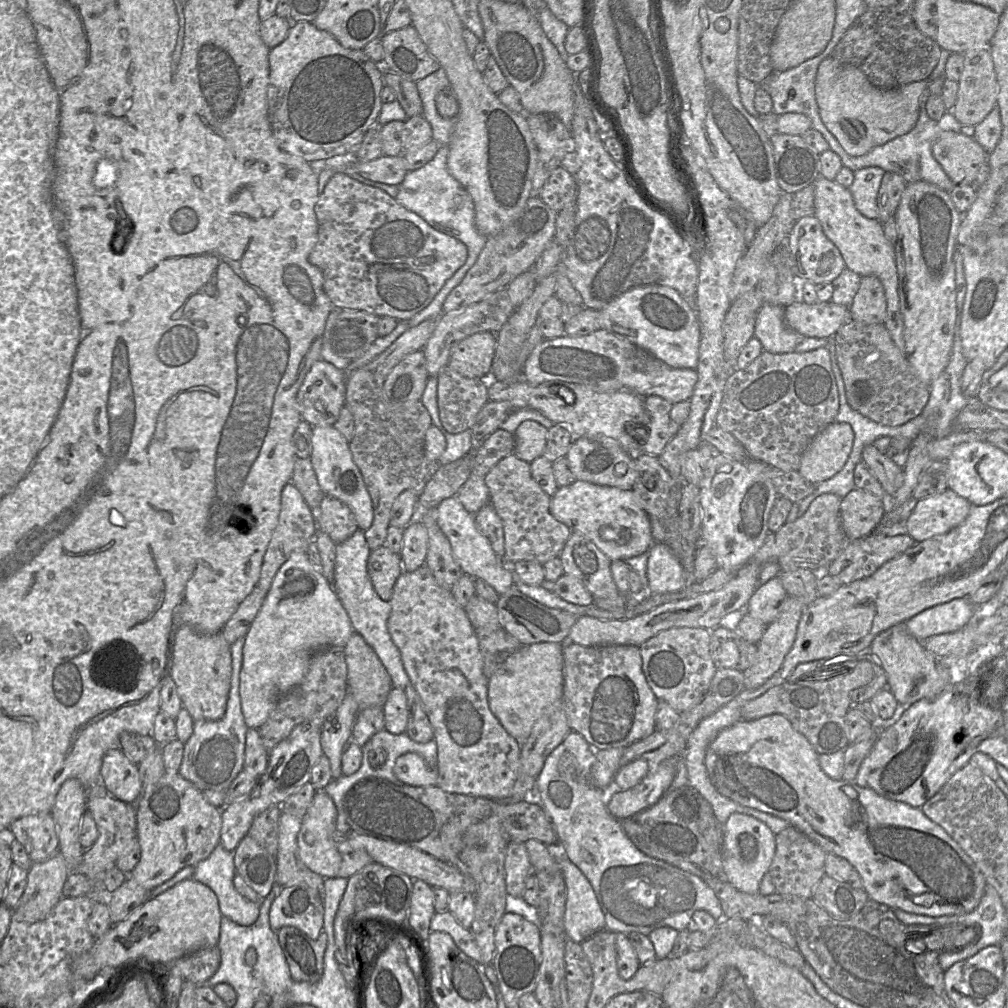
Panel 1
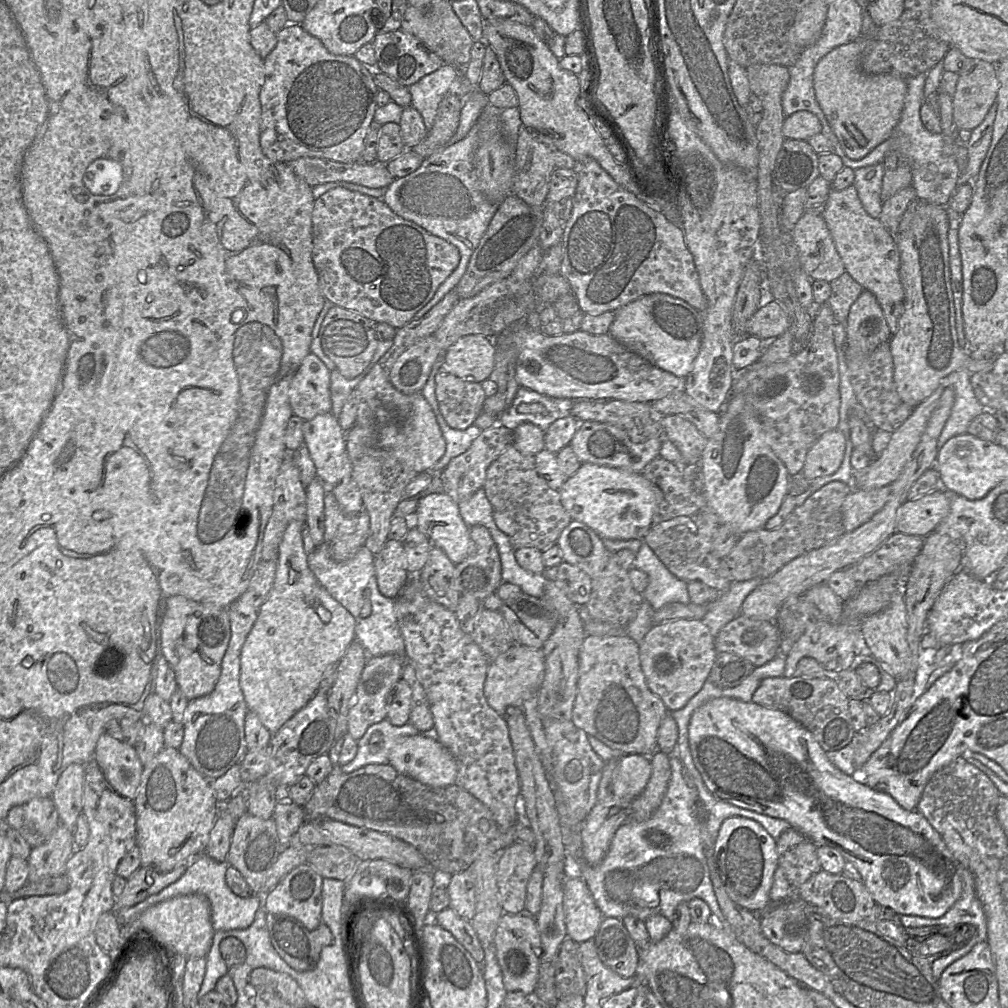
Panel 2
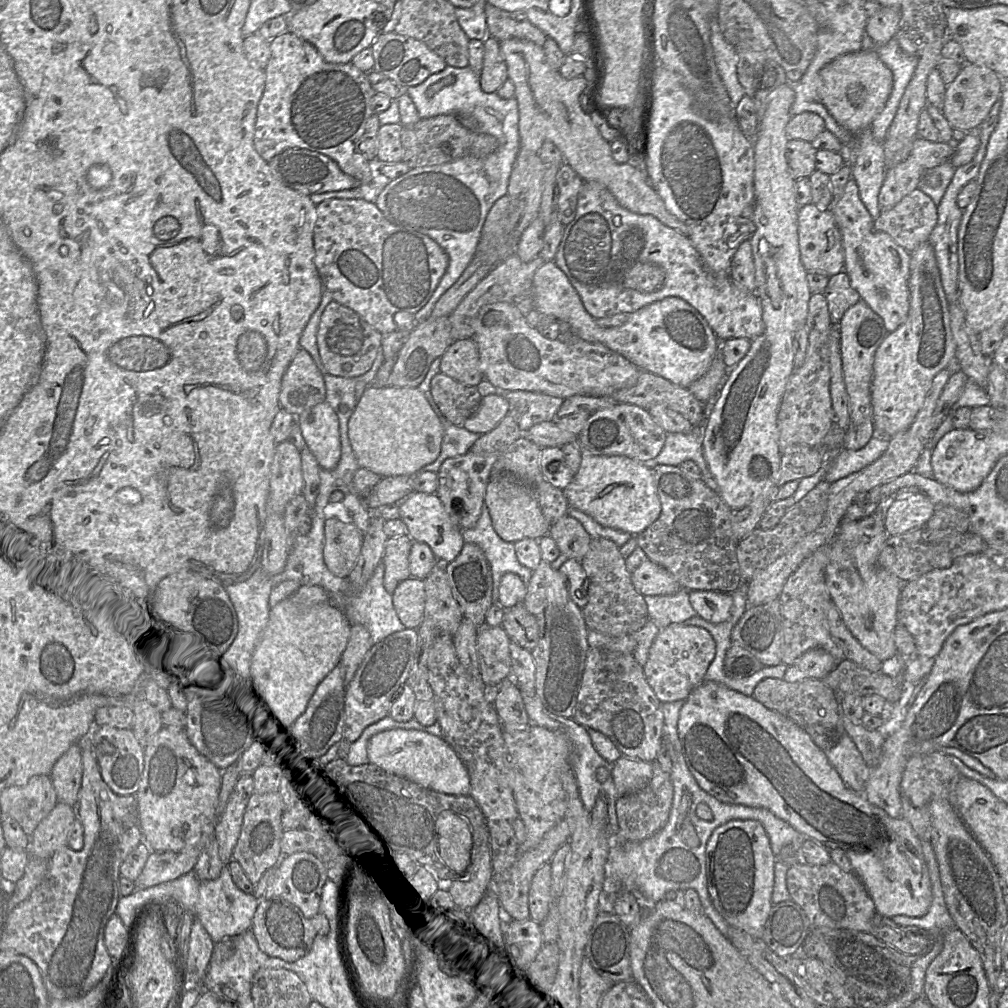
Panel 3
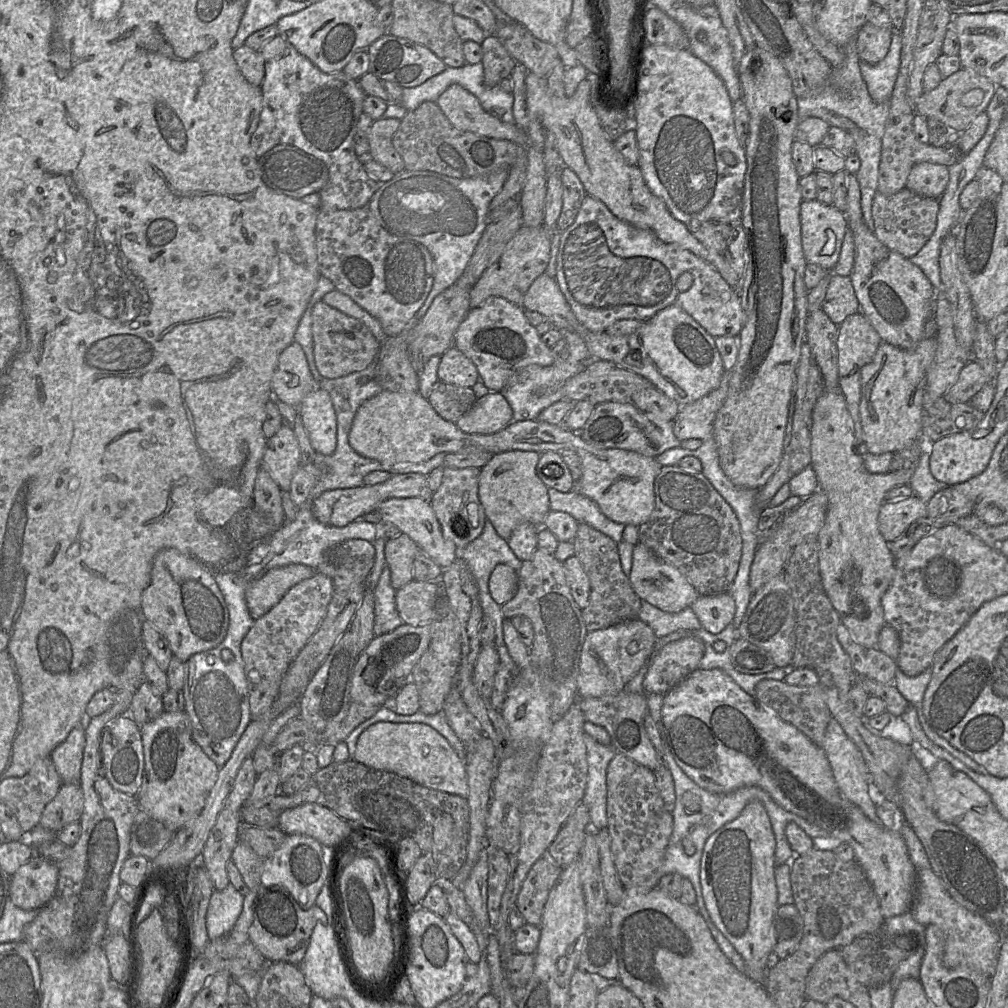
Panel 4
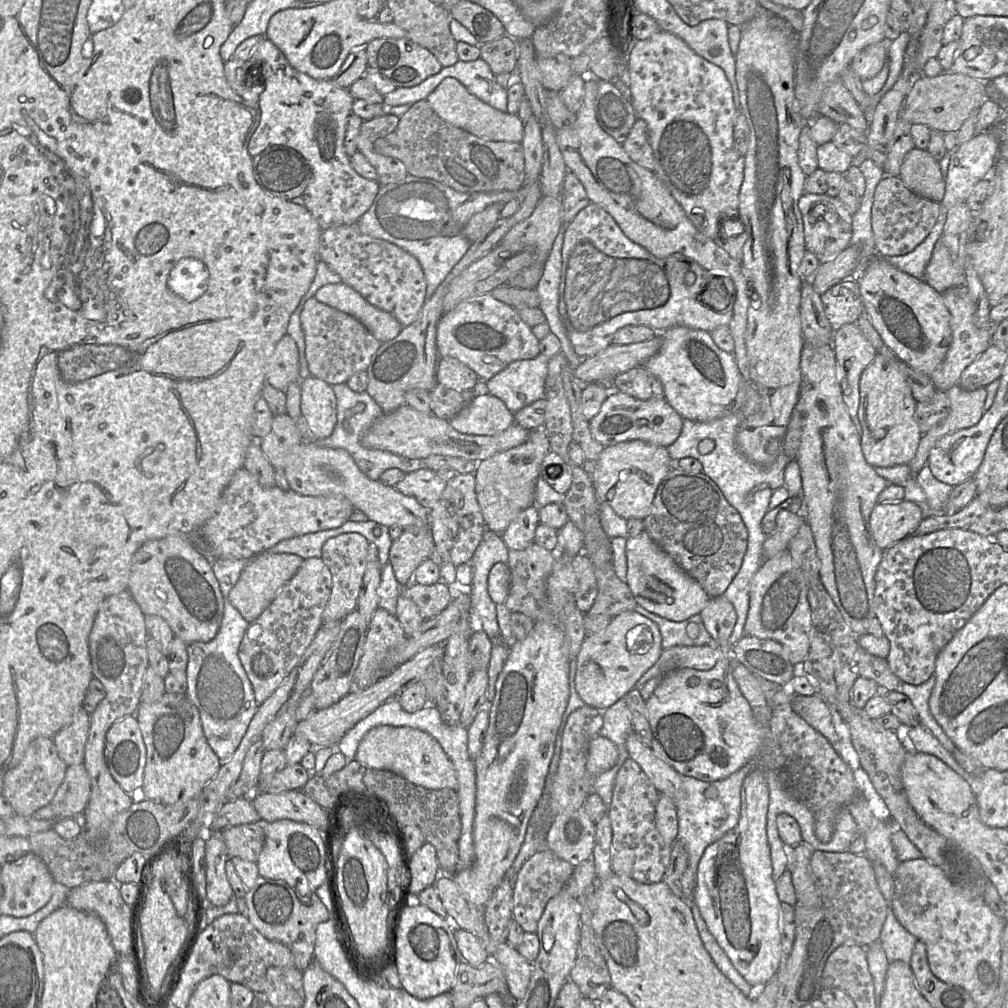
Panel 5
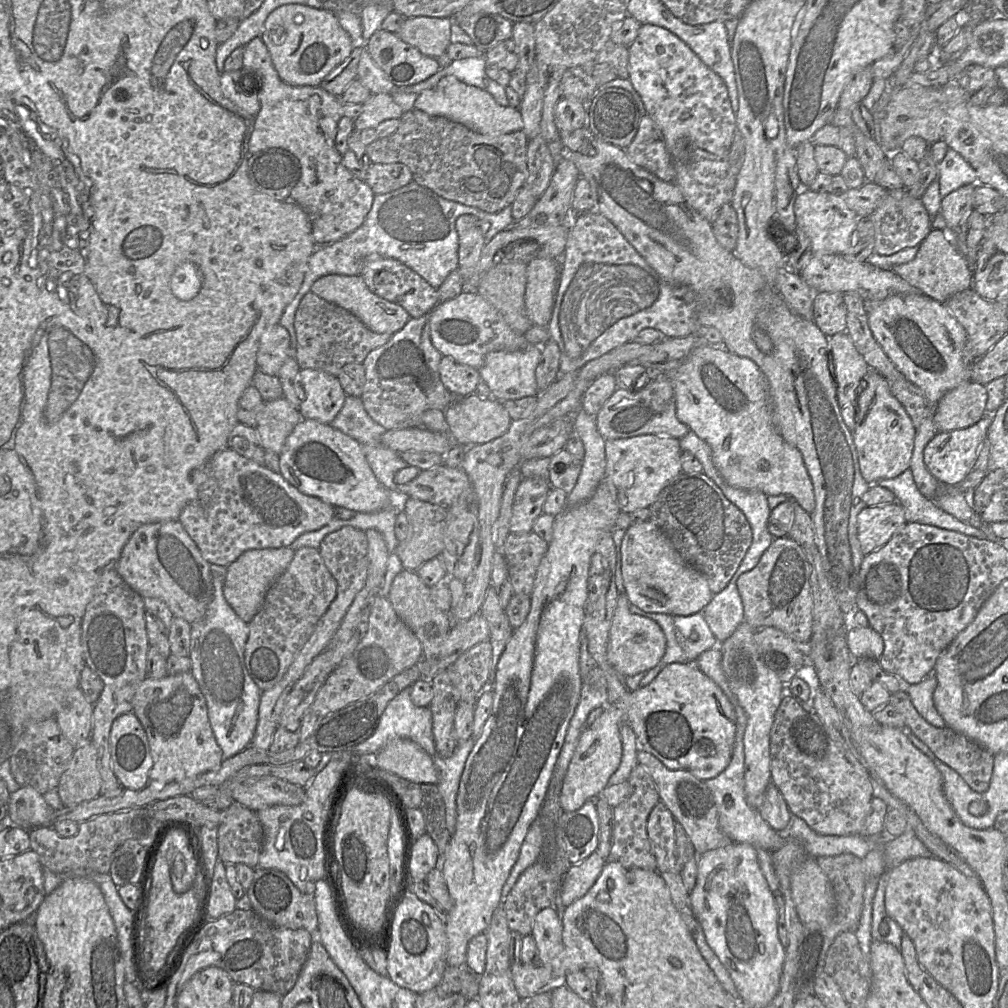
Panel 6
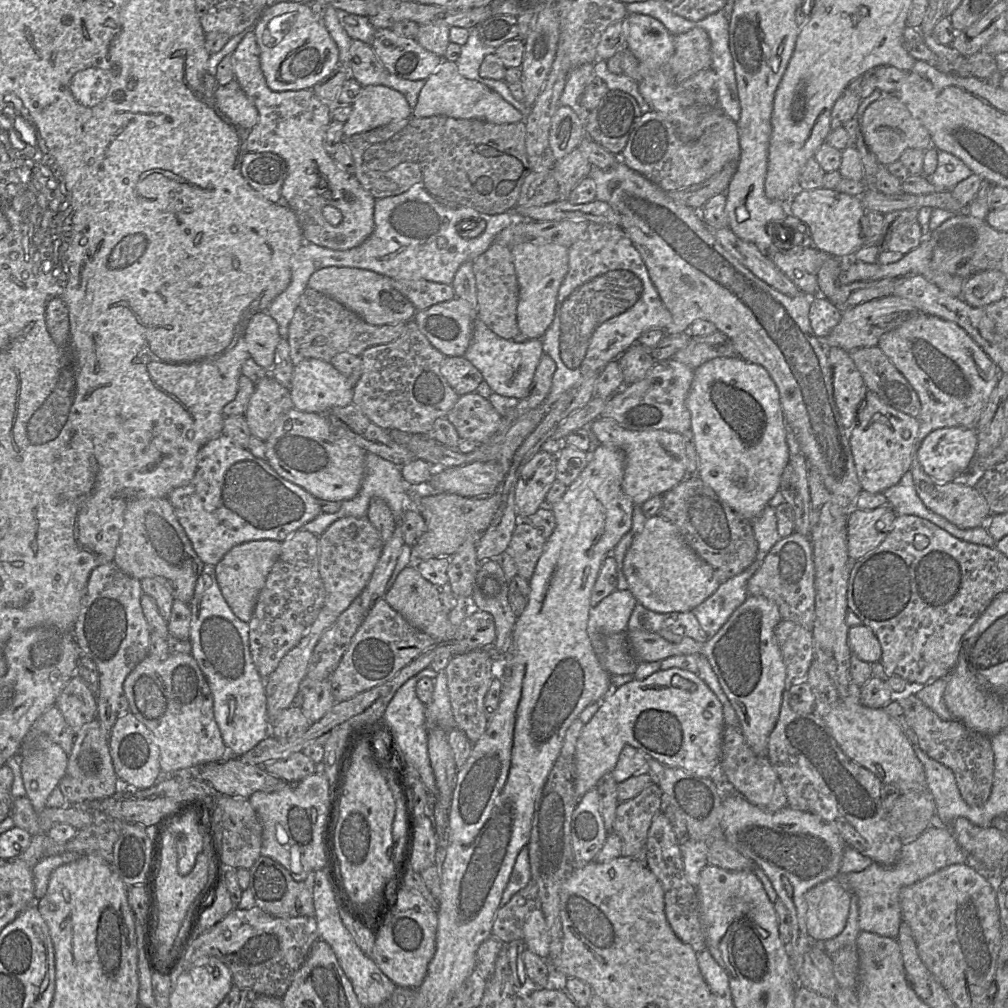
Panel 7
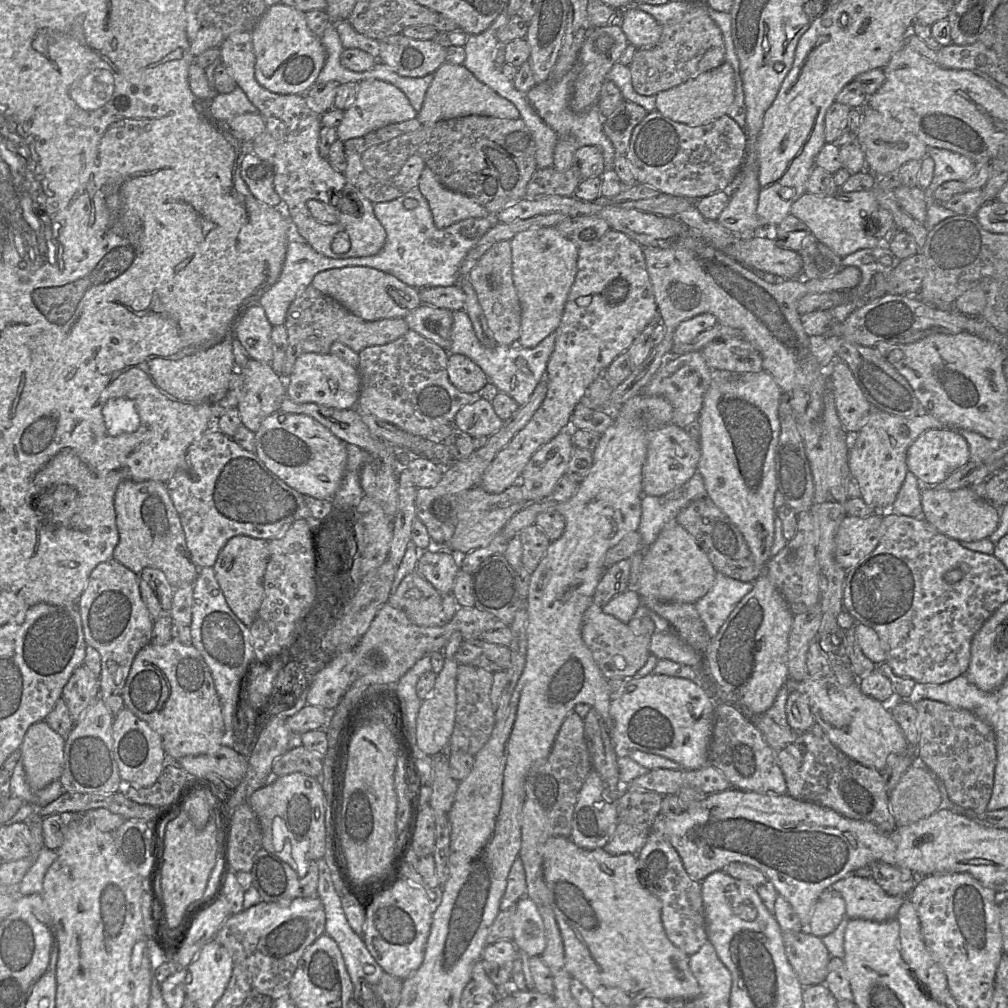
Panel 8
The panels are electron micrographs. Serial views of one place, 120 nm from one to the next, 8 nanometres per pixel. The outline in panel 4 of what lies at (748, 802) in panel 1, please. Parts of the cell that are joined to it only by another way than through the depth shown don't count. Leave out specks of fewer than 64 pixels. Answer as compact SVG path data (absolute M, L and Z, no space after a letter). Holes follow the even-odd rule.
M697 668L685 679L683 679L675 688L665 694L661 717L663 725L662 740L667 750L671 753L675 762L682 769L682 771L697 785L709 792L718 794L732 792L745 786L757 786L763 789L783 809L799 815L808 822L825 830L829 834L829 837L835 838L841 843L847 843L852 847L855 857L854 860L861 866L870 885L872 886L879 900L881 914L885 919L910 912L916 892L917 870L909 858L904 839L898 831L890 830L881 823L876 823L870 820L858 806L854 805L843 796L836 783L829 760L821 746L818 746L811 741L795 726L782 720L775 713L775 711L764 705L756 697L746 693L729 675L719 668L710 670Z

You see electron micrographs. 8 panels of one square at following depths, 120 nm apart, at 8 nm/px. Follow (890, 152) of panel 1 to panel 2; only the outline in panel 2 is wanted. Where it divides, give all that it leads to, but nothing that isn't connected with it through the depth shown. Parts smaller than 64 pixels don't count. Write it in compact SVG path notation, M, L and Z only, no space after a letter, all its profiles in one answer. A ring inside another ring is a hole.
M920 73L917 76L905 79L907 84L907 93L897 126L888 139L877 145L862 159L853 160L846 155L840 142L827 129L826 122L822 122L824 131L821 131L821 133L829 139L834 147L834 153L842 159L844 166L852 168L853 170L883 163L885 155L890 150L899 152L907 159L910 165L912 172L911 186L916 191L917 199L932 203L934 205L947 206L952 194L959 185L960 168L955 160L955 157L943 154L944 138L942 133L937 134L928 131L921 121L920 109L925 101L924 87L926 77L927 73Z

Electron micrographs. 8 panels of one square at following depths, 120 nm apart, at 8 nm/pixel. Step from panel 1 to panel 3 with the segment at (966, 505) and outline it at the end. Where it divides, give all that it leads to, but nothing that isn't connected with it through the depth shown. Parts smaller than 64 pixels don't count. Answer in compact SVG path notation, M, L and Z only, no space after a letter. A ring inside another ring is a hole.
M922 492L893 500L886 512L885 527L890 535L899 535L925 525L935 504Z

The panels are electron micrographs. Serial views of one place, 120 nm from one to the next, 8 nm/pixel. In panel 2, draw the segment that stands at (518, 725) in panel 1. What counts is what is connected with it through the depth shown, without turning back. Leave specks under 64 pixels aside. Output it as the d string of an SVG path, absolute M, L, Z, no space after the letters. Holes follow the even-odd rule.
M514 644L509 650L490 662L484 695L487 703L498 714L505 717L510 706L522 706L523 702L536 694L545 675L545 657L541 649Z

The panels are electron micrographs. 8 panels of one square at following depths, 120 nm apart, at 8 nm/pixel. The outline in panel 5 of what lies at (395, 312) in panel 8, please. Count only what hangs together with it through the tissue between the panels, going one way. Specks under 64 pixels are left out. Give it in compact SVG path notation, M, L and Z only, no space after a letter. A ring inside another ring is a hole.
M343 282L322 286L314 297L356 318L381 343L396 338L403 328L392 314L373 306Z

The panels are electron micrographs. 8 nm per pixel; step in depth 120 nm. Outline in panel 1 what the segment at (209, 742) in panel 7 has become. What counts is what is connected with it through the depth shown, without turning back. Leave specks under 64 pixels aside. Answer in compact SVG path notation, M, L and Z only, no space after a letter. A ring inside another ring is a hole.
M165 772L157 781L145 785L140 797L136 800L137 843L141 849L141 858L130 875L140 886L152 890L171 879L186 866L196 866L210 856L220 844L221 809L209 804L202 791L184 779L179 773Z

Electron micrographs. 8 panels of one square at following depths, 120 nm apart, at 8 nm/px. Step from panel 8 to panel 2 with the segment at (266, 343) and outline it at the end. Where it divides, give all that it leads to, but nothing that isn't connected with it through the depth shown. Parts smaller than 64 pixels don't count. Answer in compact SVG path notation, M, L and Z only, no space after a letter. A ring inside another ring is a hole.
M312 352L293 376L288 397L292 413L303 421L331 413L330 370Z

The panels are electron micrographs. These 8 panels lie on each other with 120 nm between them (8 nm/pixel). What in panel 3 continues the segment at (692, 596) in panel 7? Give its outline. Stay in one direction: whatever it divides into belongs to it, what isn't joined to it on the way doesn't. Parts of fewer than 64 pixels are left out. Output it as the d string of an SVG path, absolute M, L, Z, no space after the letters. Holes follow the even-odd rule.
M649 558L631 573L631 581L643 596L673 595L682 588L671 573Z

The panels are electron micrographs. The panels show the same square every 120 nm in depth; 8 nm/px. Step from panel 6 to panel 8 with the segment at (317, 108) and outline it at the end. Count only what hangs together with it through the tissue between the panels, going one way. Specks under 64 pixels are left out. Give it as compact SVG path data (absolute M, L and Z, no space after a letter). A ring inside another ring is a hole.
M238 31L229 35L219 47L220 60L230 71L236 84L244 91L249 101L257 108L258 113L265 122L265 130L251 143L251 150L260 159L273 166L274 190L282 200L283 210L293 231L299 235L318 253L333 259L345 259L351 257L365 257L377 254L386 242L386 231L375 217L373 203L344 176L335 170L327 158L322 158L318 151L319 132L322 127L321 115L313 111L306 95L278 94L262 87L255 79L255 54L253 51L251 32ZM309 200L319 200L329 205L329 212L337 217L335 224L323 224L316 220L307 208ZM338 232L344 232L349 236L350 248L345 253L337 253L331 247L334 236Z

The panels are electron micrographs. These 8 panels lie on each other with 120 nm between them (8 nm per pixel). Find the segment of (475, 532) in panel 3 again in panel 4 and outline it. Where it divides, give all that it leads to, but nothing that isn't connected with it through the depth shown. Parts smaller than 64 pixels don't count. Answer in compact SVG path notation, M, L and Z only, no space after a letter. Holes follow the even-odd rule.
M488 519L485 522L482 533L476 539L470 542L464 549L457 548L457 558L458 557L461 557L466 561L474 579L476 580L478 586L479 601L484 616L487 616L494 621L495 647L499 655L500 664L509 663L511 667L517 667L516 664L513 662L512 658L510 657L504 642L504 615L502 612L502 606L497 604L497 602L492 598L491 593L489 591L489 580L491 577L491 573L496 565L507 564L513 569L515 569L518 574L518 571L521 568L523 561L519 560L519 558L514 554L514 552L509 547L507 541L498 535L493 524Z

